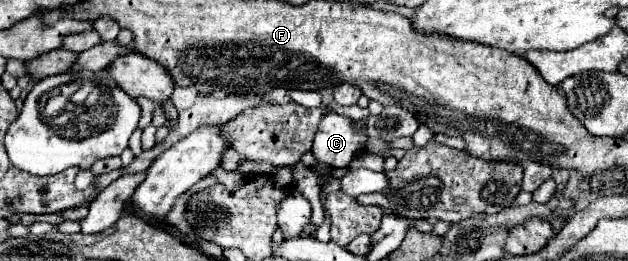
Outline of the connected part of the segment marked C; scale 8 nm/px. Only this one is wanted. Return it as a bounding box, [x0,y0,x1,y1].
[312,113,366,167]

